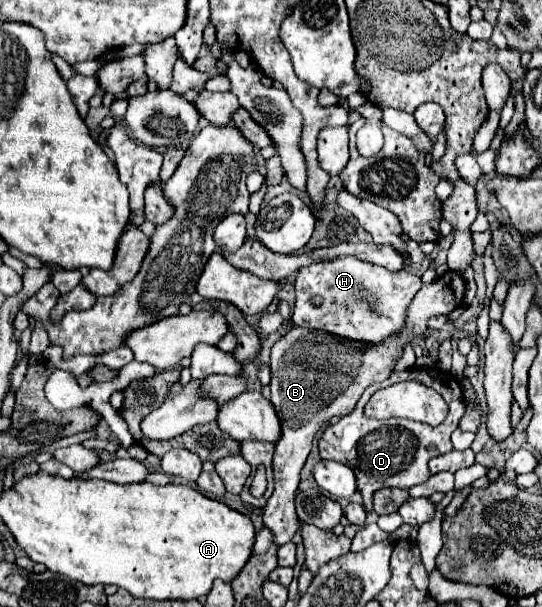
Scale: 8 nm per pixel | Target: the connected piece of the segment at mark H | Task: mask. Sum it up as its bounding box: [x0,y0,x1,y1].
[293,257,421,343]

